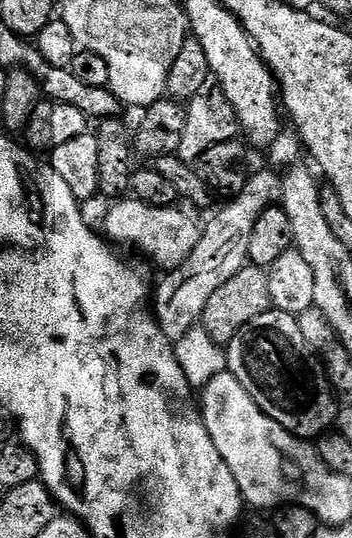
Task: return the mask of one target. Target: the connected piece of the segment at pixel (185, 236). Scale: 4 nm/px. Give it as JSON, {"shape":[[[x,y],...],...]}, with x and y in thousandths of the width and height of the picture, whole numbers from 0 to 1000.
{"shape":[[[341,370],[321,381],[330,383],[295,403],[298,428],[293,426],[293,431],[310,450],[355,448],[364,455],[389,455],[438,491],[457,493],[466,504],[511,498],[554,467],[557,454],[565,452],[571,428],[563,418],[557,422],[554,414],[528,398],[509,396],[509,387],[409,381],[401,374],[384,370]]]}

